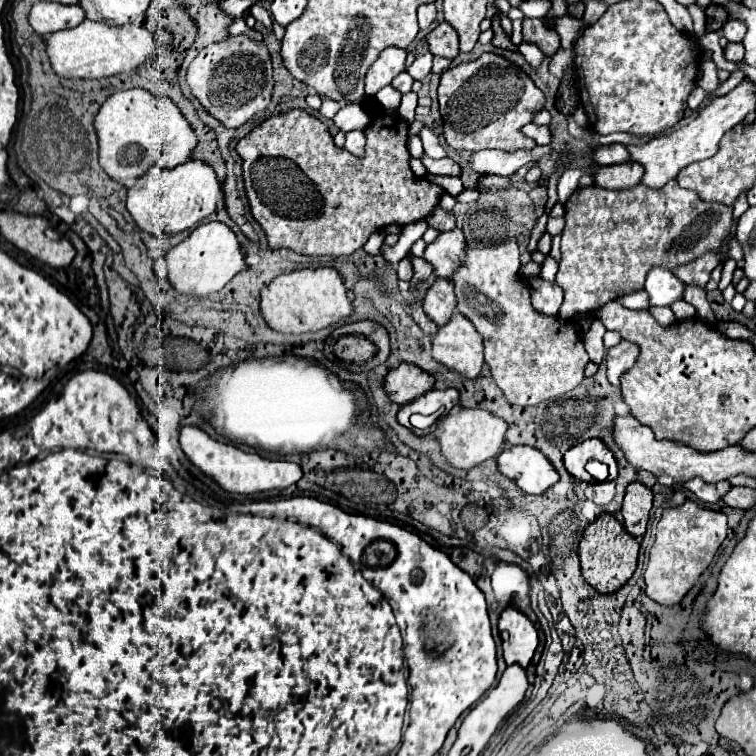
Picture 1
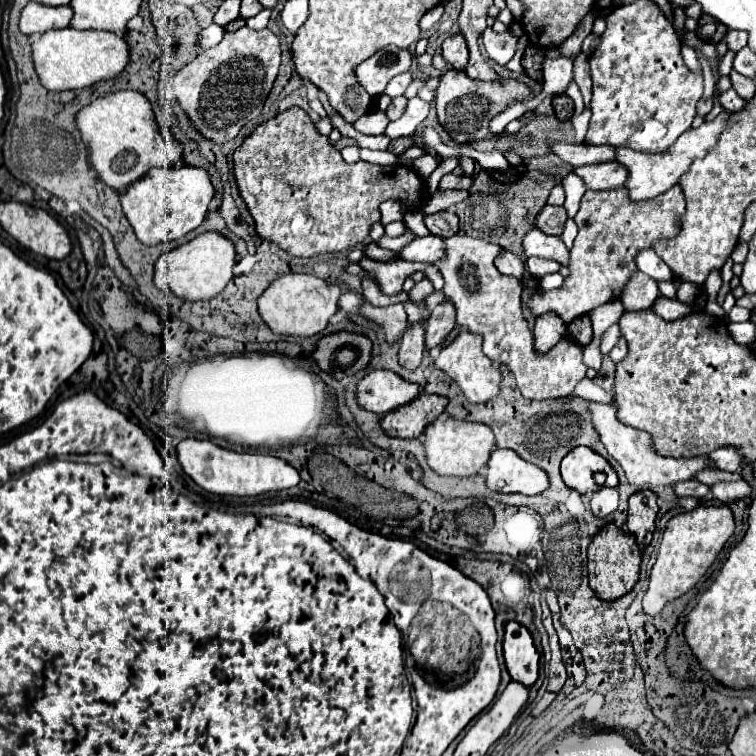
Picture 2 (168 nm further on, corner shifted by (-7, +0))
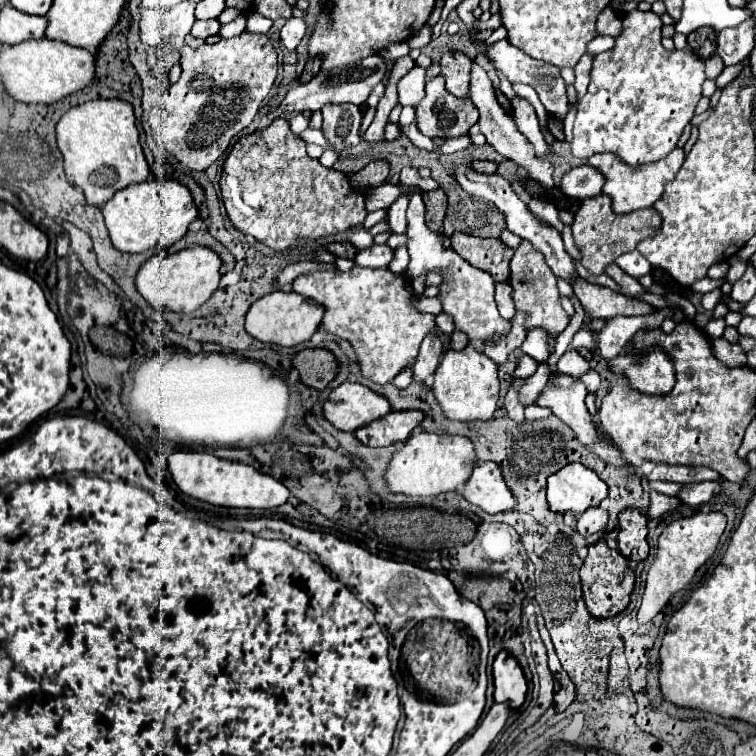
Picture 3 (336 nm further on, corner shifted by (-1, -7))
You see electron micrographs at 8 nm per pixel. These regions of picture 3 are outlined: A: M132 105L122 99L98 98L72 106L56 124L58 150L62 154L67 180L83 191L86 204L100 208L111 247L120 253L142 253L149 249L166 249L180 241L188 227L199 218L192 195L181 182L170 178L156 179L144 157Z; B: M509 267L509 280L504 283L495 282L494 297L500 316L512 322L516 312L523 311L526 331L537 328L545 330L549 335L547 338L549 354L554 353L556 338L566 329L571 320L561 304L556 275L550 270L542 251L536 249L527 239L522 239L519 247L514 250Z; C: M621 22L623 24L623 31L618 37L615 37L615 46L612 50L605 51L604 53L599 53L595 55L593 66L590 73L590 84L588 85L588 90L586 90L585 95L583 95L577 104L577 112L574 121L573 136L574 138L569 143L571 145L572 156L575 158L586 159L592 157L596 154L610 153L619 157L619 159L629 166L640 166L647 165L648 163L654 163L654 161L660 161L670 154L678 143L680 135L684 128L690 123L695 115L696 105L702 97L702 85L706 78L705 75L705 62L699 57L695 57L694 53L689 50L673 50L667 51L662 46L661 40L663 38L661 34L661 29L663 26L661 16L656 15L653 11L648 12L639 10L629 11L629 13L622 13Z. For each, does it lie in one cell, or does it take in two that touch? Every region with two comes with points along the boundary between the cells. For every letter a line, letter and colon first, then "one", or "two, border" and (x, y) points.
A: two, border (151, 175), (141, 182), (120, 188), (100, 208)
B: two, border (508, 281), (511, 298), (517, 310)
C: one

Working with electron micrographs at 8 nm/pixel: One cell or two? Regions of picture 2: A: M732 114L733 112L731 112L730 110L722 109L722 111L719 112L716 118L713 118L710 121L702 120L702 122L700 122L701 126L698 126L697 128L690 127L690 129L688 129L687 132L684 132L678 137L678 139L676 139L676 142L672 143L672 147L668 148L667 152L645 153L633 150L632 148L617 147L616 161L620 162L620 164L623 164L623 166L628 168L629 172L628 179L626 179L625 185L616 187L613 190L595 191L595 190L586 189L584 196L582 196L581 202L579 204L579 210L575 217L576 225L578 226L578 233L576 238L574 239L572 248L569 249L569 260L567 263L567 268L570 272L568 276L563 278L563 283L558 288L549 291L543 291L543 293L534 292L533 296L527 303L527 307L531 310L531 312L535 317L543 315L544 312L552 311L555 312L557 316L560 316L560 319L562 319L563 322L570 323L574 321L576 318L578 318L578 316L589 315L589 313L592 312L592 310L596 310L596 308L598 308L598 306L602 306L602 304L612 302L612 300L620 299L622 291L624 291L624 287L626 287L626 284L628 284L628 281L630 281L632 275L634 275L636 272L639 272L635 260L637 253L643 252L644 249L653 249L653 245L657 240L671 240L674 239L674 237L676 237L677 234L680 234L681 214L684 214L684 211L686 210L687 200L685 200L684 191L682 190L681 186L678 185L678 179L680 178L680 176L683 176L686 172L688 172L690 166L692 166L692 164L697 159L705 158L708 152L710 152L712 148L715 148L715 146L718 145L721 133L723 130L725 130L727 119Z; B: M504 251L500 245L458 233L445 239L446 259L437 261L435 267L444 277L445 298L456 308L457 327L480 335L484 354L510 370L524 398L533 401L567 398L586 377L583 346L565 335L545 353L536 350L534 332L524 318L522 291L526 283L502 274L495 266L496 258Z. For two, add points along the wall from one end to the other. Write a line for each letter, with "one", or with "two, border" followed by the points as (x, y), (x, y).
A: two, border (677, 183), (654, 197), (642, 200), (632, 199), (625, 185)
B: one

